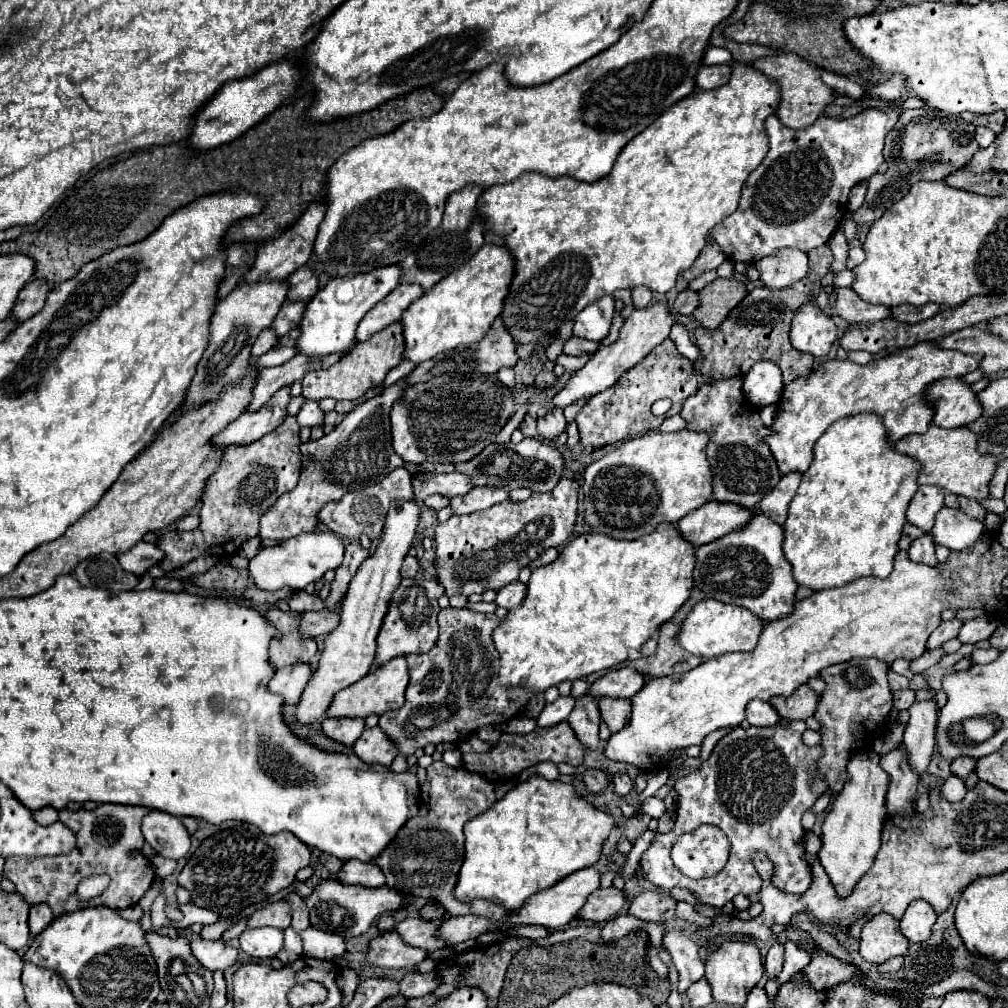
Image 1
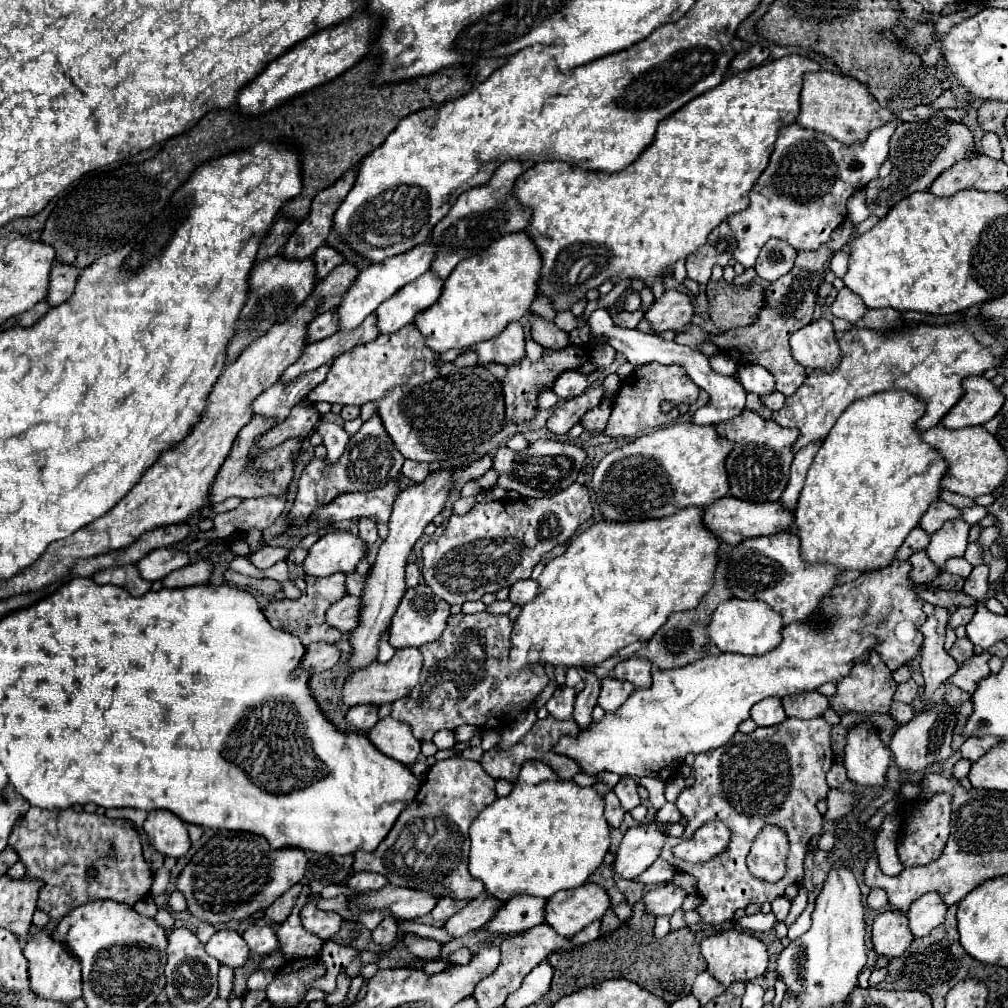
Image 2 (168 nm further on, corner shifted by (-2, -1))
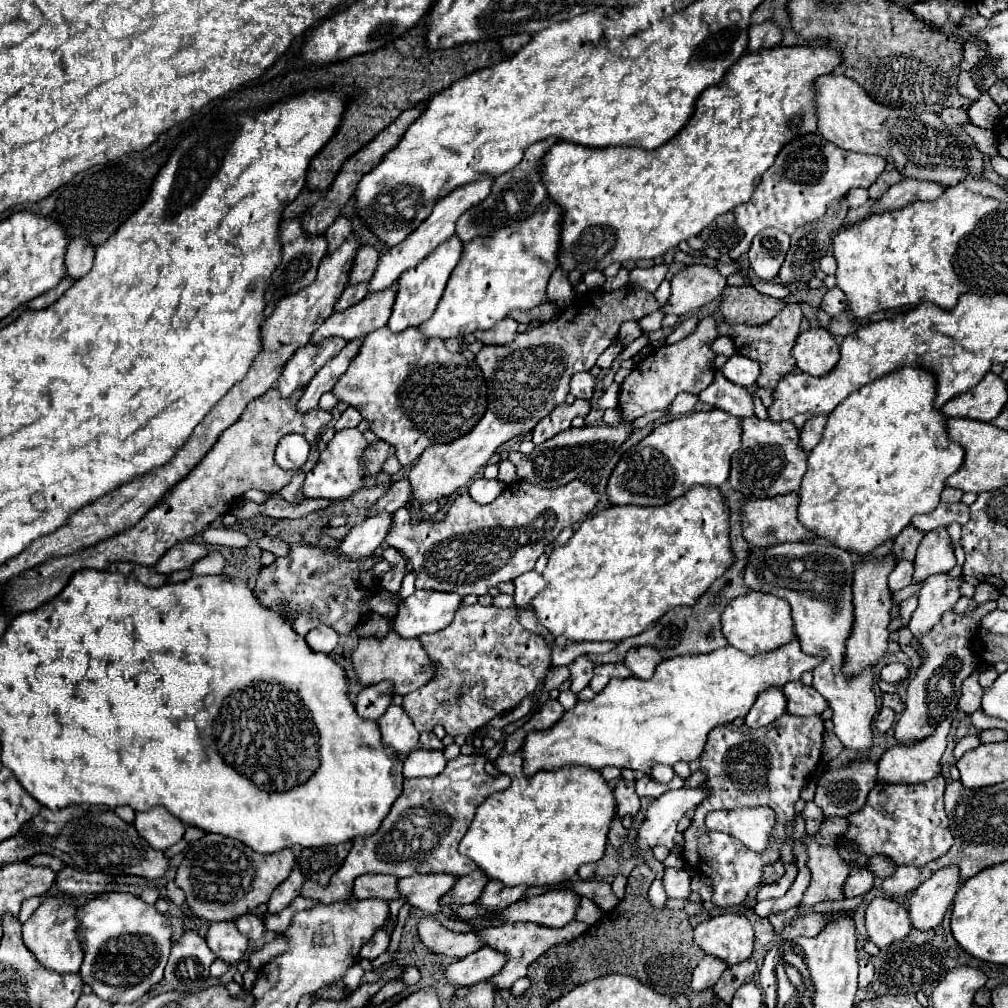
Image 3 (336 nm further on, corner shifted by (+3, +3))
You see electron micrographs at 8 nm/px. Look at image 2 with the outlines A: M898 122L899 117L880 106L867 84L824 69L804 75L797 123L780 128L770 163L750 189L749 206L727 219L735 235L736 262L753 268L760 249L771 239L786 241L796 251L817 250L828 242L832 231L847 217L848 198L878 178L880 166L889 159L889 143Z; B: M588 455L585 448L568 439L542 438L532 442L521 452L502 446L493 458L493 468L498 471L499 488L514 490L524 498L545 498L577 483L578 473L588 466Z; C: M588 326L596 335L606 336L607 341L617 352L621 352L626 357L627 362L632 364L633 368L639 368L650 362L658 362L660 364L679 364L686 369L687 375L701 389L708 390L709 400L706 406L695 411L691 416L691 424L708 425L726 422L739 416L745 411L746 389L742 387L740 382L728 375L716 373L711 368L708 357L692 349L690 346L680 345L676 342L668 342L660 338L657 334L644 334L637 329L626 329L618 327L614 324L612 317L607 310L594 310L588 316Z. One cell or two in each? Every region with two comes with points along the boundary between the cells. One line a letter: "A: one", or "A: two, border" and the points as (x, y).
A: two, border (797, 124), (825, 133), (846, 144), (860, 143), (875, 127), (890, 121), (895, 124)
B: one
C: one

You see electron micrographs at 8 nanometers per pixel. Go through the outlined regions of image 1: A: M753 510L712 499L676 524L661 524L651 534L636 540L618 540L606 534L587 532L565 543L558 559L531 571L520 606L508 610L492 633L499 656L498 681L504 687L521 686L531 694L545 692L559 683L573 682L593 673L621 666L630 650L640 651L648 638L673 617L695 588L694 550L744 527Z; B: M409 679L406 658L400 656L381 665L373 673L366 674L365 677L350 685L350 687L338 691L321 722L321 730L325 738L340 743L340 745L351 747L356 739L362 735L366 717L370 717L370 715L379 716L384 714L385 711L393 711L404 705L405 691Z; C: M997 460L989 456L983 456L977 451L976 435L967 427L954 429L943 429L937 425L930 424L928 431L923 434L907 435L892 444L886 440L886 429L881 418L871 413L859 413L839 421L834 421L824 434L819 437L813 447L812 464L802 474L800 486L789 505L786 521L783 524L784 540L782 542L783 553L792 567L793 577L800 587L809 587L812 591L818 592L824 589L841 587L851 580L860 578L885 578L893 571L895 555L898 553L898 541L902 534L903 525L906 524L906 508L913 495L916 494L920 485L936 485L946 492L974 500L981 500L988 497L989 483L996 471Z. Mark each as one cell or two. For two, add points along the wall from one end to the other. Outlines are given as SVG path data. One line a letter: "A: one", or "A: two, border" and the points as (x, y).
A: two, border (675, 524), (674, 526), (678, 533), (694, 548)
B: two, border (325, 717), (361, 718), (363, 720)
C: two, border (893, 444), (898, 452), (910, 456), (919, 465), (916, 476), (919, 485)

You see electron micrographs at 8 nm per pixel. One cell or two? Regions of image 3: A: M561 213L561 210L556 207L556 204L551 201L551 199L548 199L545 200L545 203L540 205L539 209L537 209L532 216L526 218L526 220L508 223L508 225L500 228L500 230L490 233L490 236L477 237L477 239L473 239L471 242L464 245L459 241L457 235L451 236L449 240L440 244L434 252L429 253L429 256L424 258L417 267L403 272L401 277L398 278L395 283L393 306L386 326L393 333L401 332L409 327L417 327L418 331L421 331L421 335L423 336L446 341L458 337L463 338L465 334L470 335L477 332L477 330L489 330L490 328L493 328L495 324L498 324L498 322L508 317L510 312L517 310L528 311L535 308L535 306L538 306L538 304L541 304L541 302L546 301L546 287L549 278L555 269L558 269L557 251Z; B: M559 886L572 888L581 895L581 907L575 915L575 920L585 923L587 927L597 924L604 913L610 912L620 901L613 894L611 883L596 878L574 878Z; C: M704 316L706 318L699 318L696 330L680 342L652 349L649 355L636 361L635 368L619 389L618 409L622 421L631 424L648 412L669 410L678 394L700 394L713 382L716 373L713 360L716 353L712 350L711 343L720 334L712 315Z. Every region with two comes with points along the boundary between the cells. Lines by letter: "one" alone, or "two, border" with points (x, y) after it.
A: two, border (464, 245), (434, 310), (416, 326)
B: two, border (582, 897), (585, 896), (592, 899), (604, 912)
C: one

